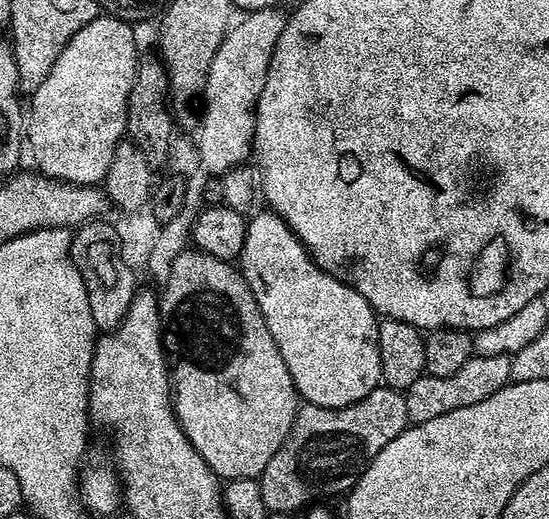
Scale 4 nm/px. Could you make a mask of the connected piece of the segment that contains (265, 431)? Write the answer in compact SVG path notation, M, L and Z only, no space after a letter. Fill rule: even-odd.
M186 250L175 258L175 262L171 263L171 272L167 282L159 292L159 303L165 355L171 365L173 409L183 434L187 434L191 446L195 446L195 450L199 450L199 458L203 458L203 462L207 462L207 466L211 466L213 473L222 481L228 482L235 478L257 480L261 471L267 466L267 462L271 462L271 458L275 458L275 450L279 450L279 446L283 446L283 442L295 422L299 407L299 393L291 378L291 370L287 370L287 362L283 362L283 354L279 354L279 346L275 346L275 338L271 338L271 330L267 330L267 322L255 302L255 294L251 294L244 276L230 261L220 260L200 250Z

